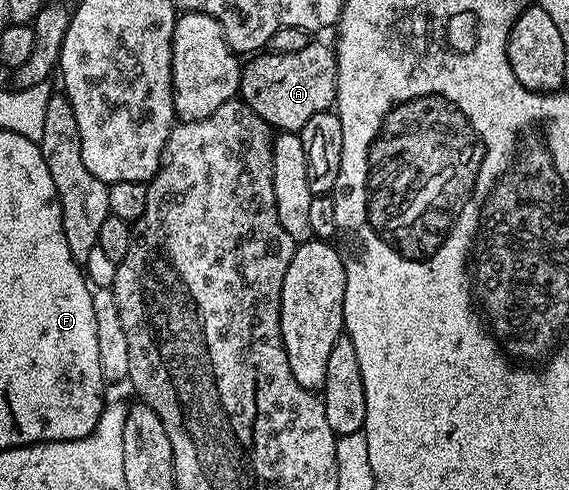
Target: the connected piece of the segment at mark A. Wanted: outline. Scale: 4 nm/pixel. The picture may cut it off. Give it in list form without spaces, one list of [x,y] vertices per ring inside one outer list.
[[[308,42],[297,54],[277,54],[270,50],[252,55],[242,65],[239,96],[265,123],[279,132],[300,132],[313,114],[328,111],[337,94],[337,58],[330,43]]]

